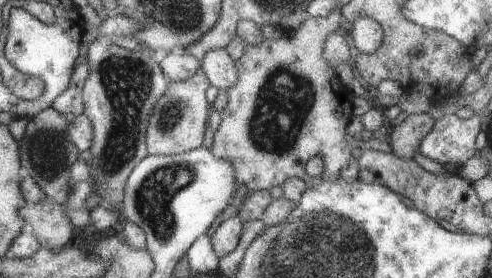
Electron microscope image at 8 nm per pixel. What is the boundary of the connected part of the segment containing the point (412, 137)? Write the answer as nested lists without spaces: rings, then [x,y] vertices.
[[[428,113],[411,114],[391,131],[392,152],[401,159],[413,160],[423,137],[436,121]]]

